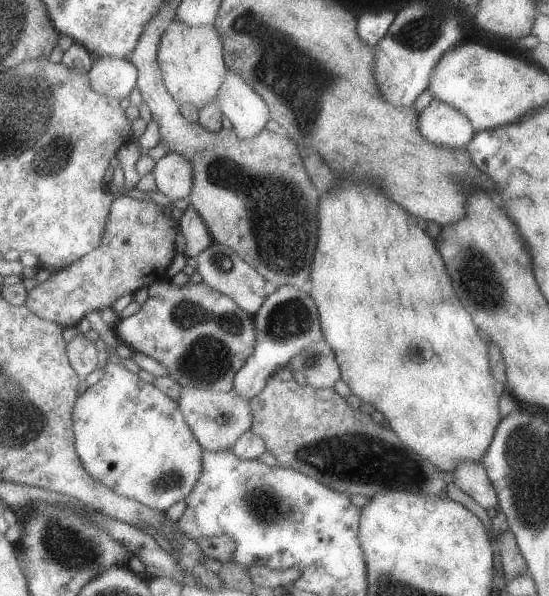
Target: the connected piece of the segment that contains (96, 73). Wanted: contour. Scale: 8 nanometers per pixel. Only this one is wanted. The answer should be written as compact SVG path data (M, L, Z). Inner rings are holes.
M104 56L98 58L91 73L93 86L113 98L130 98L139 88L140 70L131 59Z

